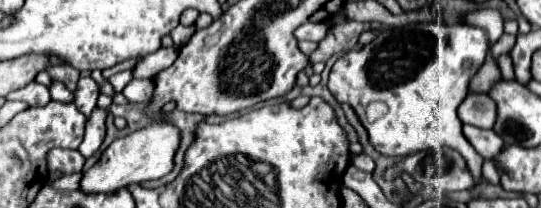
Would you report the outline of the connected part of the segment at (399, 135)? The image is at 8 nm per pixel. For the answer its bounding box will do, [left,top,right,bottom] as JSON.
[328,21,490,179]

